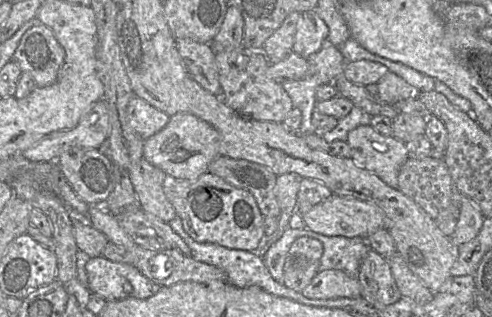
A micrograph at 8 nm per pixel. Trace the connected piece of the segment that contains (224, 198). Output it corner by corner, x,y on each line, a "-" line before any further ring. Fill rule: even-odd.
207,172
196,179
165,176
163,190
181,219
184,230
199,243
215,243
229,249
255,252
263,239
263,215
254,196

